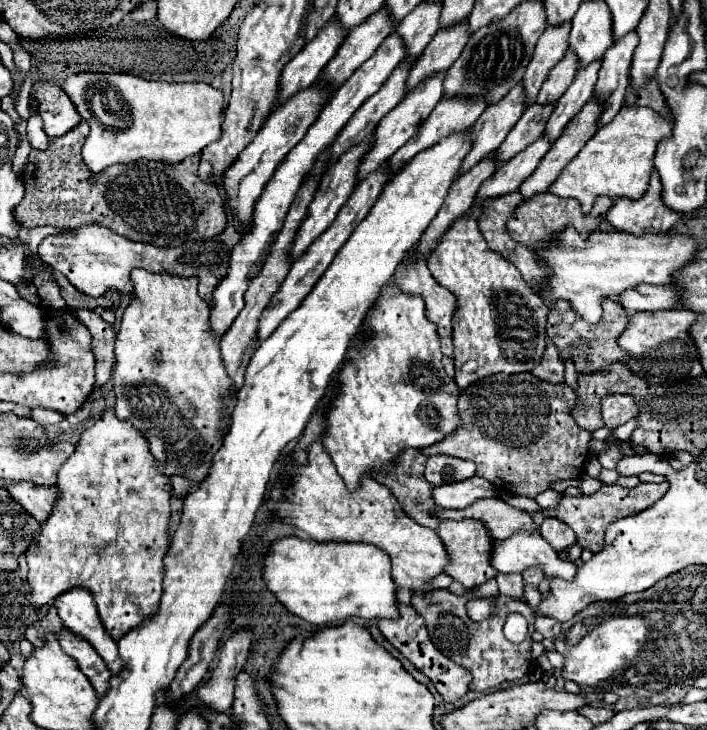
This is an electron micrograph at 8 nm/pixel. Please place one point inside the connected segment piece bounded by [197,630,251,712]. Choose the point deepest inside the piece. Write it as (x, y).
(217, 693)

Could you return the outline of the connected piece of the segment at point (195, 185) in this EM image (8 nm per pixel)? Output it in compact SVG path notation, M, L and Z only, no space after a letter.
M87 124L75 126L61 138L49 142L45 152L31 150L29 162L25 168L25 198L15 208L15 220L27 228L35 226L55 226L55 228L79 228L83 224L105 224L117 234L135 240L147 242L153 246L181 246L187 240L213 238L225 230L225 196L211 182L203 182L197 176L201 154L185 158L177 166L167 166L163 162L133 162L117 164L99 174L87 174L87 166L81 160L81 144L87 138Z

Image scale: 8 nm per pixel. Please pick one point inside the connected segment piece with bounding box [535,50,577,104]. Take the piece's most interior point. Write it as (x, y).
(558, 80)

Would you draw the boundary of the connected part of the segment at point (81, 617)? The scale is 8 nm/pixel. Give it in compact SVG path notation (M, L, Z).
M73 588L71 592L65 592L55 600L55 608L59 610L59 616L69 632L87 640L105 660L107 668L113 674L121 672L121 658L117 654L117 644L105 632L101 618L97 616L93 596L89 596L85 588Z

